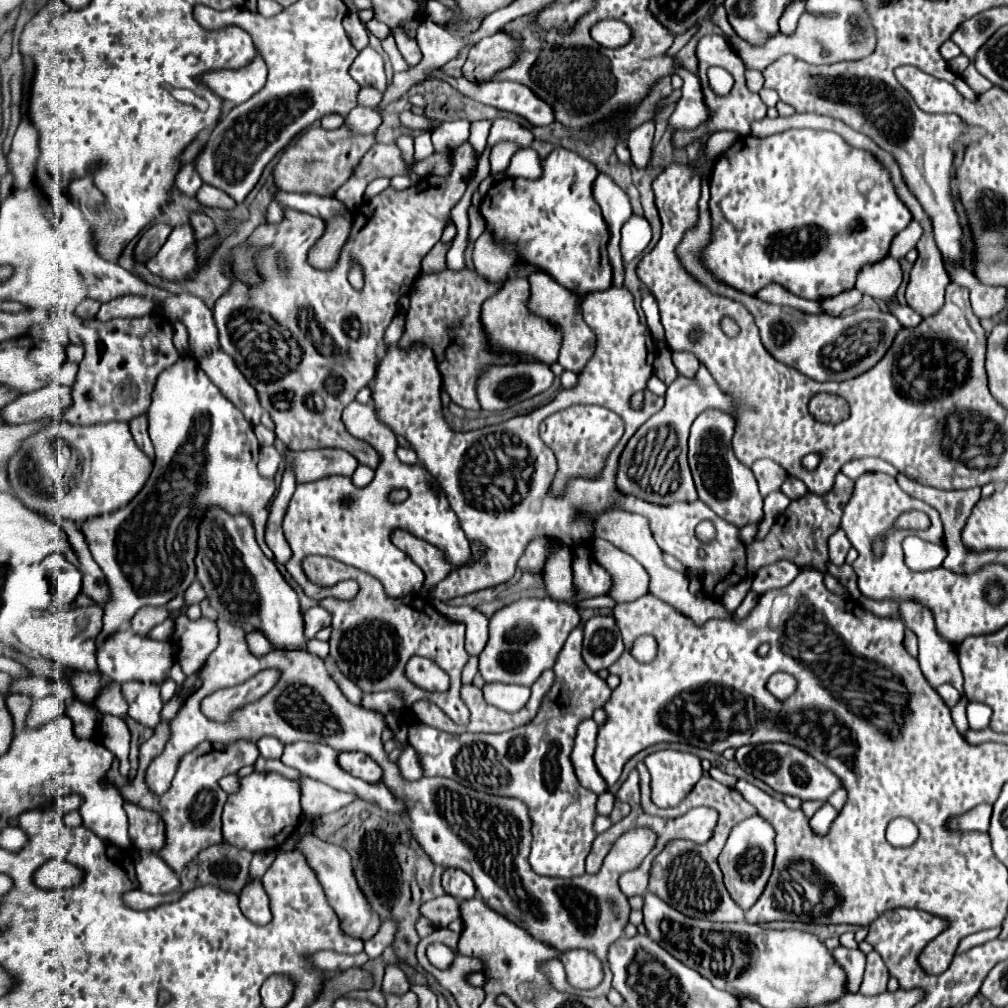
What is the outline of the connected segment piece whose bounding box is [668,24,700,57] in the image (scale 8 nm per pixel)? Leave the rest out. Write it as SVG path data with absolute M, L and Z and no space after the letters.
M696 24L696 26L692 26L692 28L688 28L686 32L682 32L682 34L678 34L675 37L673 45L668 50L668 56L672 57L676 55L680 49L682 49L694 34L698 32L698 28L700 28L700 24Z

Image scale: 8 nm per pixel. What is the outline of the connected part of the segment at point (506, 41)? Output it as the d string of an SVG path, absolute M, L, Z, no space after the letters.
M502 32L482 38L472 46L468 60L464 64L464 78L472 82L488 82L494 72L506 68L514 60L516 44Z

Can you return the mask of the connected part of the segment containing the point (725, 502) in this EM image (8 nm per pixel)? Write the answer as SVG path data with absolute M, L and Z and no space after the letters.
M704 410L692 424L690 430L690 450L688 462L696 482L696 490L700 500L710 506L720 518L744 528L748 524L756 524L762 520L762 494L758 490L758 482L752 476L752 470L744 466L732 450L734 438L734 420L720 410Z

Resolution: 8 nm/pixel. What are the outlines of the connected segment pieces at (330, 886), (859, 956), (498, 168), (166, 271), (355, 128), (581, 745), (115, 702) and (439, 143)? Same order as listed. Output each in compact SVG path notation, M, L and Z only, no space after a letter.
M304 834L298 838L298 848L302 854L306 854L306 862L310 864L310 868L316 872L318 882L324 890L324 896L328 896L328 904L332 906L332 910L338 914L338 918L342 918L342 932L346 936L352 938L360 938L360 940L368 940L372 938L378 928L380 928L380 918L372 912L370 904L364 900L362 892L356 888L356 880L352 876L352 866L350 866L350 856L344 848L324 842L314 834Z
M838 946L832 952L834 960L842 966L844 974L846 974L846 992L848 994L856 994L860 988L860 980L864 974L864 964L866 964L866 956L856 948L856 950L848 950L844 946Z
M498 144L493 146L490 154L490 167L492 174L504 172L510 163L512 152L516 152L516 144Z
M178 224L172 228L168 240L160 248L160 252L148 260L150 272L166 278L166 280L180 280L186 278L190 272L198 268L198 254L196 254L196 238L192 226Z
M354 108L348 116L344 116L344 124L350 132L356 134L372 134L378 126L380 126L382 118L378 112L374 112L374 108Z
M584 720L584 724L580 724L578 734L576 734L576 744L572 750L572 764L578 776L578 782L588 788L594 790L594 794L602 794L606 792L606 784L604 780L600 780L600 774L596 772L594 766L594 748L596 748L596 736L598 736L598 726L594 720Z
M108 682L106 688L100 690L100 698L96 698L94 706L102 712L102 714L112 714L112 716L126 716L128 712L128 702L122 696L122 688L116 682Z
M454 120L454 122L444 122L438 128L432 130L432 142L436 152L450 152L456 144L462 144L468 140L468 120Z

